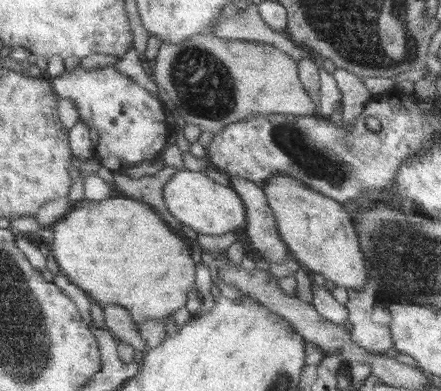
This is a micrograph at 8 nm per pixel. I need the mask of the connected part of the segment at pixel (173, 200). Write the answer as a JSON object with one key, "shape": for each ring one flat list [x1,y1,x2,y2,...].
{"shape":[[178,170,166,184,163,194,171,214,187,229,196,233,211,236,233,233,243,220,247,220,247,211,243,210,242,200,237,198,236,191,217,184,201,172]]}

